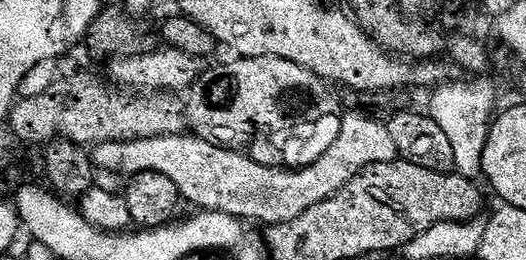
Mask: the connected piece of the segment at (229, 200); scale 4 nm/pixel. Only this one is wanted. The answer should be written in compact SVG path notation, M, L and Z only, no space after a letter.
M364 113L359 114L345 114L339 120L340 132L337 133L336 140L309 167L304 167L301 171L279 171L276 167L263 167L260 164L263 162L251 154L241 153L236 149L217 147L215 143L197 139L188 133L159 135L149 139L131 139L125 143L122 141L98 143L91 148L90 156L97 172L109 171L112 175L124 175L123 177L131 177L147 171L162 173L162 177L166 177L176 186L181 200L188 202L189 199L200 211L217 211L232 215L241 221L257 219L258 222L264 223L263 225L275 225L290 221L306 213L310 205L318 205L318 201L326 201L330 196L336 195L338 189L345 187L362 169L375 163L396 162L398 158L396 146L390 138L387 126L375 117L369 117Z

